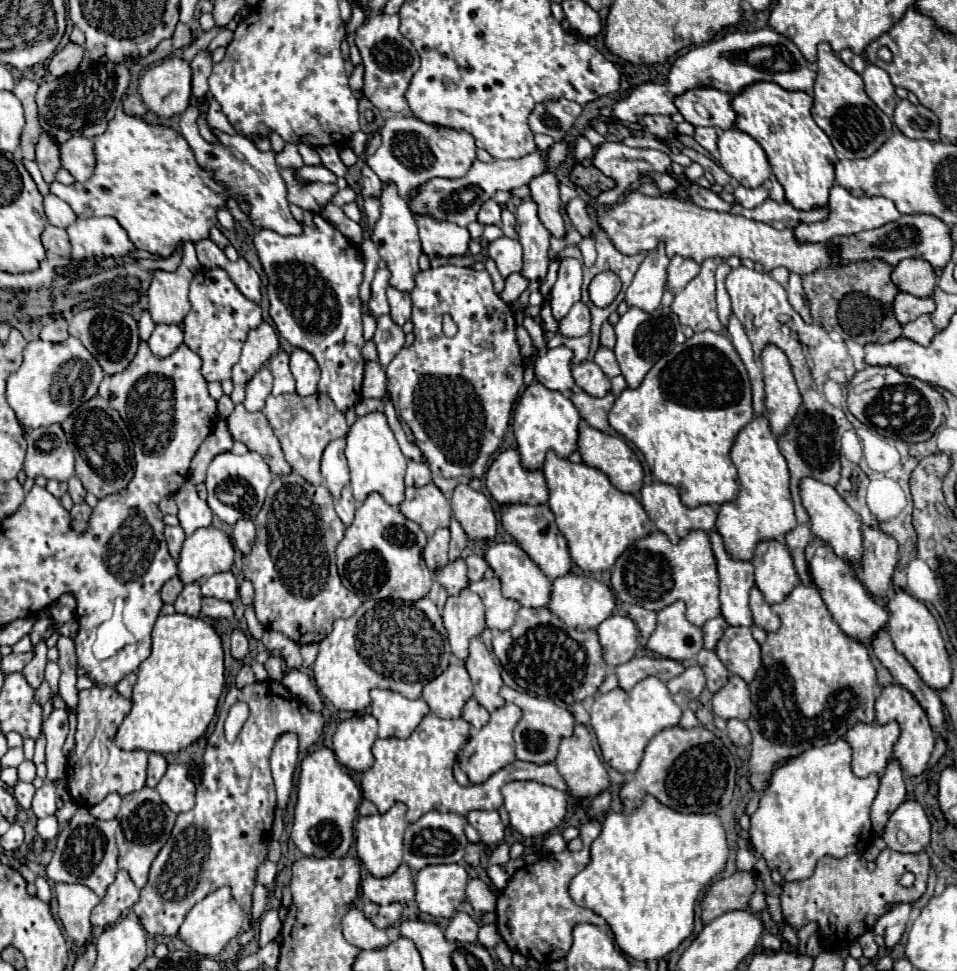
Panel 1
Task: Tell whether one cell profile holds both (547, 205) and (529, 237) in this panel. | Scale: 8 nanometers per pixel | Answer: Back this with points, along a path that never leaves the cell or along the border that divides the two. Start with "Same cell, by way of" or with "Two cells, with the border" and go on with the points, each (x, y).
Two cells, with the border (530, 198), (536, 202), (540, 221), (550, 232), (551, 236)

